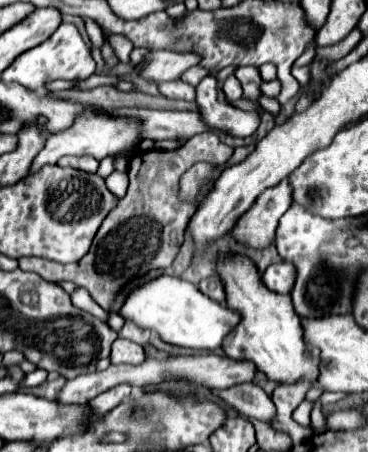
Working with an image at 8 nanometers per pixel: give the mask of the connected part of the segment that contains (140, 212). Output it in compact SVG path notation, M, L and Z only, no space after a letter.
M213 132L197 134L177 150L133 154L129 160L129 190L105 216L91 250L75 264L59 264L47 258L21 258L19 268L41 274L41 278L49 282L71 280L73 284L87 288L95 300L117 300L117 294L129 282L149 274L151 270L171 266L179 254L185 228L197 210L195 202L183 202L179 198L183 172L187 172L195 162L223 166L231 156L233 148L223 144Z

